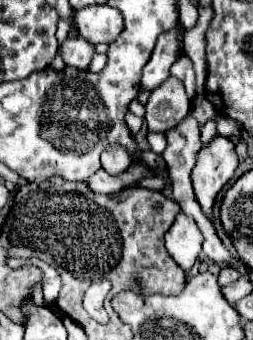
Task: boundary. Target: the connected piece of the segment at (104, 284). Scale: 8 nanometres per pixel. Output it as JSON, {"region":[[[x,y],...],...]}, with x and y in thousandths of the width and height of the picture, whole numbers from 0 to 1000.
{"region":[[[395,826],[395,832],[372,832],[340,868],[332,868],[332,909],[387,944],[387,950],[427,950],[435,932],[411,909],[411,879],[427,868],[427,856],[443,850],[443,832],[435,826]]]}

